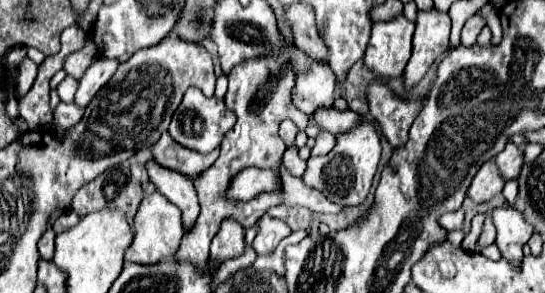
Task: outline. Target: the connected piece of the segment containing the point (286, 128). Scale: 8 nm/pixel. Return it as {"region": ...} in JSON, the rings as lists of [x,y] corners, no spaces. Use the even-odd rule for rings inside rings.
{"region":[[[289,119],[284,120],[280,124],[279,135],[288,148],[293,147],[293,142],[298,132],[296,125]]]}

